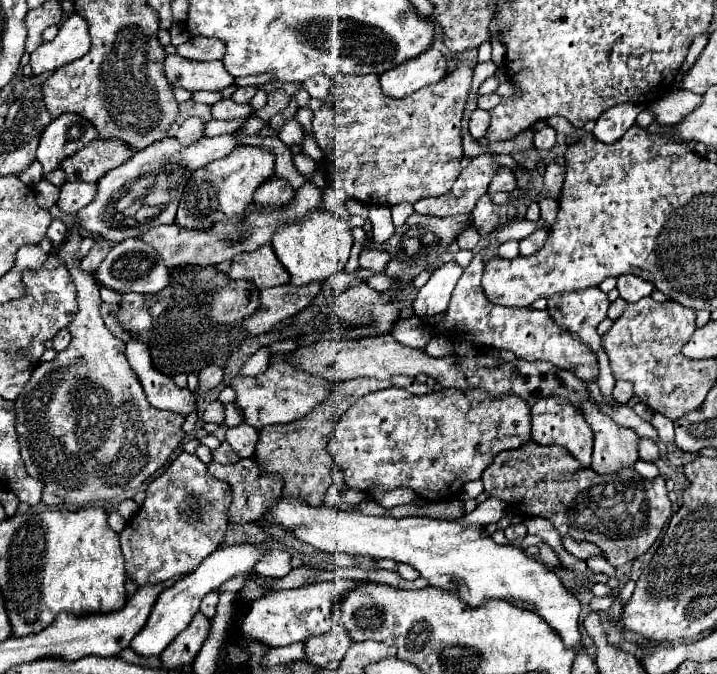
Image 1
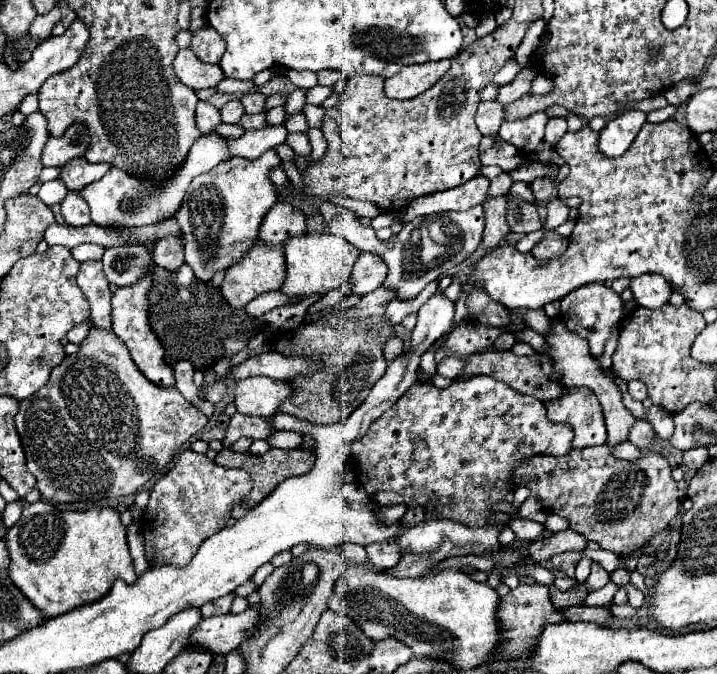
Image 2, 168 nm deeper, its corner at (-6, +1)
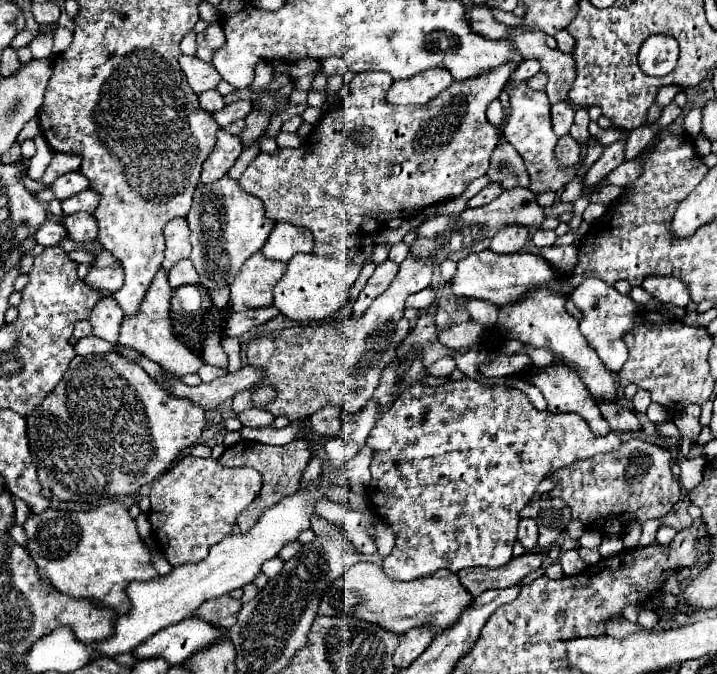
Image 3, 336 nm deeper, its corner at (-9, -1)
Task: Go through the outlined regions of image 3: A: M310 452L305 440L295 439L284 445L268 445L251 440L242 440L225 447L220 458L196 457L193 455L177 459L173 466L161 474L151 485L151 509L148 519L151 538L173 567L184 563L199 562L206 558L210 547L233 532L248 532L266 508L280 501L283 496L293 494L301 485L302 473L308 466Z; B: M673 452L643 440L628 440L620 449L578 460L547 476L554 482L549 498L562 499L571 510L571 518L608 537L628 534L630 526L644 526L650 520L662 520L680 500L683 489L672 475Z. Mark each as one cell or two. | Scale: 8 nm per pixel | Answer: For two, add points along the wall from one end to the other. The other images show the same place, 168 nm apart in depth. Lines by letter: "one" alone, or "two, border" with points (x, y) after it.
A: two, border (217, 458), (221, 465), (253, 467), (262, 478), (259, 492), (235, 519), (236, 531)
B: one

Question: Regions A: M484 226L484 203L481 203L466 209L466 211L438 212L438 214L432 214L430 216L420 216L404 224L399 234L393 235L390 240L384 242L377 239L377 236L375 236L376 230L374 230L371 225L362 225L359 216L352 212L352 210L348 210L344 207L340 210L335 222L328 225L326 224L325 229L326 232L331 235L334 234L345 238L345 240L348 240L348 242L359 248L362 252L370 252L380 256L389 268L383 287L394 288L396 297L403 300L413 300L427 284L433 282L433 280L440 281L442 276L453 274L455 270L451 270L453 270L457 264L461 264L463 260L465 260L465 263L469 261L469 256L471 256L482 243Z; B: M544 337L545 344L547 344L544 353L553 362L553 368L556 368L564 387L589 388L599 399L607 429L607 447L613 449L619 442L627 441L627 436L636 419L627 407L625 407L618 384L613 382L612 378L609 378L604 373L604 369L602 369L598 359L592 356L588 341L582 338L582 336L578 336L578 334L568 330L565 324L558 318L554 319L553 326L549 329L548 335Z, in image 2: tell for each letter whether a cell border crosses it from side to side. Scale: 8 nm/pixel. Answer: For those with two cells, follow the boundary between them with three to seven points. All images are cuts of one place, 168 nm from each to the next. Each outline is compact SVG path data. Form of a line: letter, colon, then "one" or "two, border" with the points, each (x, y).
A: one
B: one

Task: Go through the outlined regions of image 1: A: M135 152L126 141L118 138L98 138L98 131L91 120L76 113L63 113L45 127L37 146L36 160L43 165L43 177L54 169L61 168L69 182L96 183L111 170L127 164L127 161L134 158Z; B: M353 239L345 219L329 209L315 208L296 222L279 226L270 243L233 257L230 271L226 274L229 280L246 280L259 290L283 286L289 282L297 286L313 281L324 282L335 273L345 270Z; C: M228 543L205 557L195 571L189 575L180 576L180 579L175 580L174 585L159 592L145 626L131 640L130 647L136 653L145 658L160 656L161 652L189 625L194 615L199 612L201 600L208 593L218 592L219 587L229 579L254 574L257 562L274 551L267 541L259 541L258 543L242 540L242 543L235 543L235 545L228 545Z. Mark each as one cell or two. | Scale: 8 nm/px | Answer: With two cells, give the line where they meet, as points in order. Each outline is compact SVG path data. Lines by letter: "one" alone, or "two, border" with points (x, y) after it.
A: two, border (97, 138), (93, 138), (85, 146), (67, 156), (59, 164), (60, 167)
B: two, border (270, 243), (274, 254), (288, 273), (290, 281)
C: one

